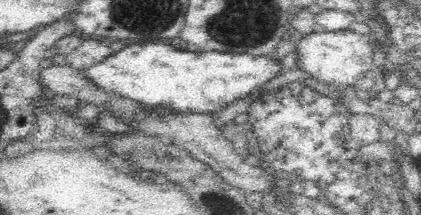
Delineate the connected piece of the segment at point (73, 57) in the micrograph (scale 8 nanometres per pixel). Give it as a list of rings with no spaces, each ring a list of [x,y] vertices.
[[[83,39],[82,44],[66,57],[66,64],[79,71],[87,71],[114,54],[112,42],[101,39]]]

